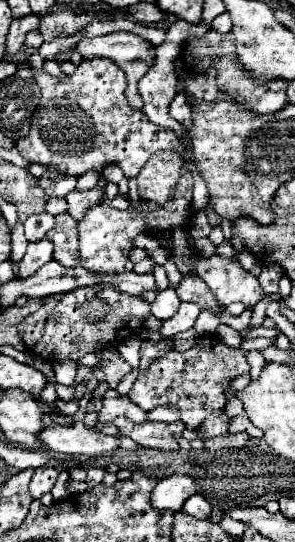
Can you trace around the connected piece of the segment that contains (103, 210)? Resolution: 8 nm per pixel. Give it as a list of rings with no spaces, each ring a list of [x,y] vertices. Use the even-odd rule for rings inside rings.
[[[188,165],[182,167],[182,179],[176,187],[174,199],[166,207],[158,207],[154,203],[142,201],[140,211],[128,209],[128,211],[118,211],[108,205],[97,204],[90,207],[84,213],[84,219],[78,221],[78,233],[80,233],[80,257],[82,257],[82,267],[92,271],[92,273],[122,273],[124,263],[128,259],[130,243],[136,239],[140,231],[170,231],[170,227],[186,227],[188,225],[188,209],[192,201],[192,173]]]

